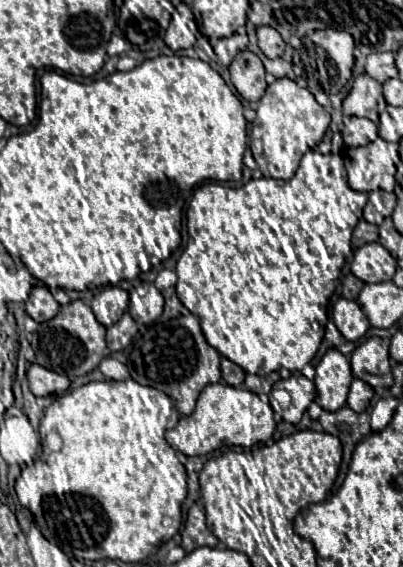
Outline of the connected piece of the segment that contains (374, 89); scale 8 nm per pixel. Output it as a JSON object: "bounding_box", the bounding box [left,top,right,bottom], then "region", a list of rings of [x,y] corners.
{"bounding_box":[342,74,386,124],"region":[[[362,74],[354,80],[350,94],[346,96],[342,110],[348,116],[366,117],[379,124],[379,115],[386,108],[386,100],[382,94],[382,84],[374,82],[368,74]]]}

